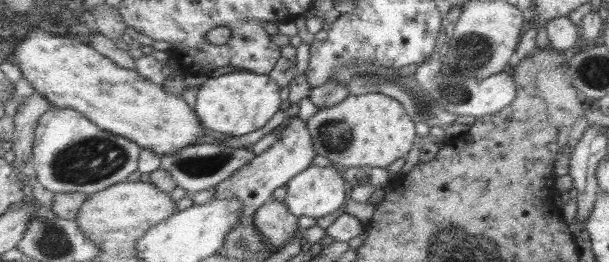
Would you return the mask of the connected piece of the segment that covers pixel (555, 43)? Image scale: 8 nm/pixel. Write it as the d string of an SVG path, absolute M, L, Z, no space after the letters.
M567 16L549 19L545 24L545 29L548 39L547 46L555 51L569 54L582 43L579 28L573 25Z

